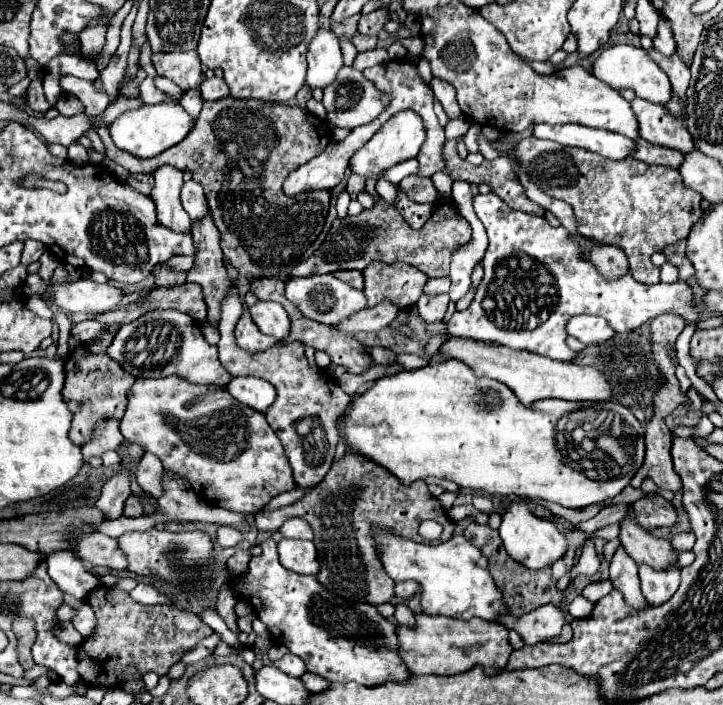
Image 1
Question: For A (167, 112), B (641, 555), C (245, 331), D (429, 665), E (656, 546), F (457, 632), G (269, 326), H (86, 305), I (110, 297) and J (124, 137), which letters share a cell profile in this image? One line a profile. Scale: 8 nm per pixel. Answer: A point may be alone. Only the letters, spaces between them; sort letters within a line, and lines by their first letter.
A J
B E
C
D F
G
H I

